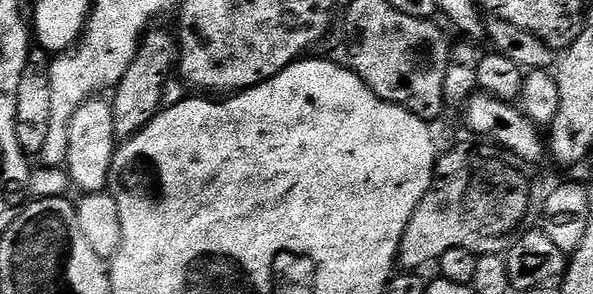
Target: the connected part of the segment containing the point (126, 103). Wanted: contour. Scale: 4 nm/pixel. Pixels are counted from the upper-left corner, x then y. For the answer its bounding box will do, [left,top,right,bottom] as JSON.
[110,29,177,140]

